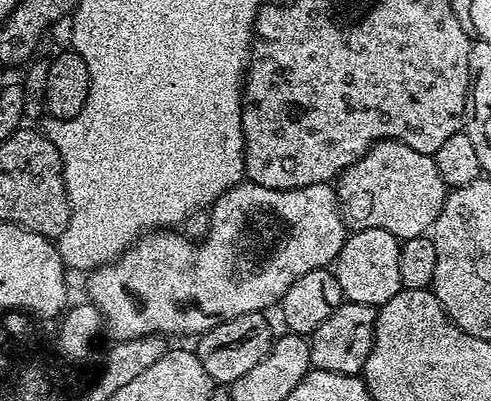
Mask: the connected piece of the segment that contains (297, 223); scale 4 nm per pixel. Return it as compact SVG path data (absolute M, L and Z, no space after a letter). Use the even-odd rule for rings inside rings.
M244 180L238 186L229 188L209 207L211 213L211 231L207 234L204 242L190 242L183 234L175 234L171 228L156 228L146 234L140 234L135 243L130 246L124 254L120 254L114 262L108 262L105 266L99 266L96 270L90 271L86 275L87 278L87 294L91 305L98 308L101 315L102 325L112 335L114 341L125 342L140 338L141 336L149 336L150 334L161 334L164 336L172 336L171 334L192 334L198 336L211 330L217 324L221 324L225 320L233 320L233 316L245 316L246 314L258 314L260 312L270 311L270 306L282 303L285 292L289 292L289 288L297 280L301 280L301 276L305 276L305 272L313 272L314 270L322 270L330 267L334 263L335 257L341 252L343 241L347 239L349 230L343 221L342 214L339 213L339 196L334 185L322 182L321 184L309 184L309 188L293 188L292 190L278 190L277 188L265 188L261 184L250 180Z

